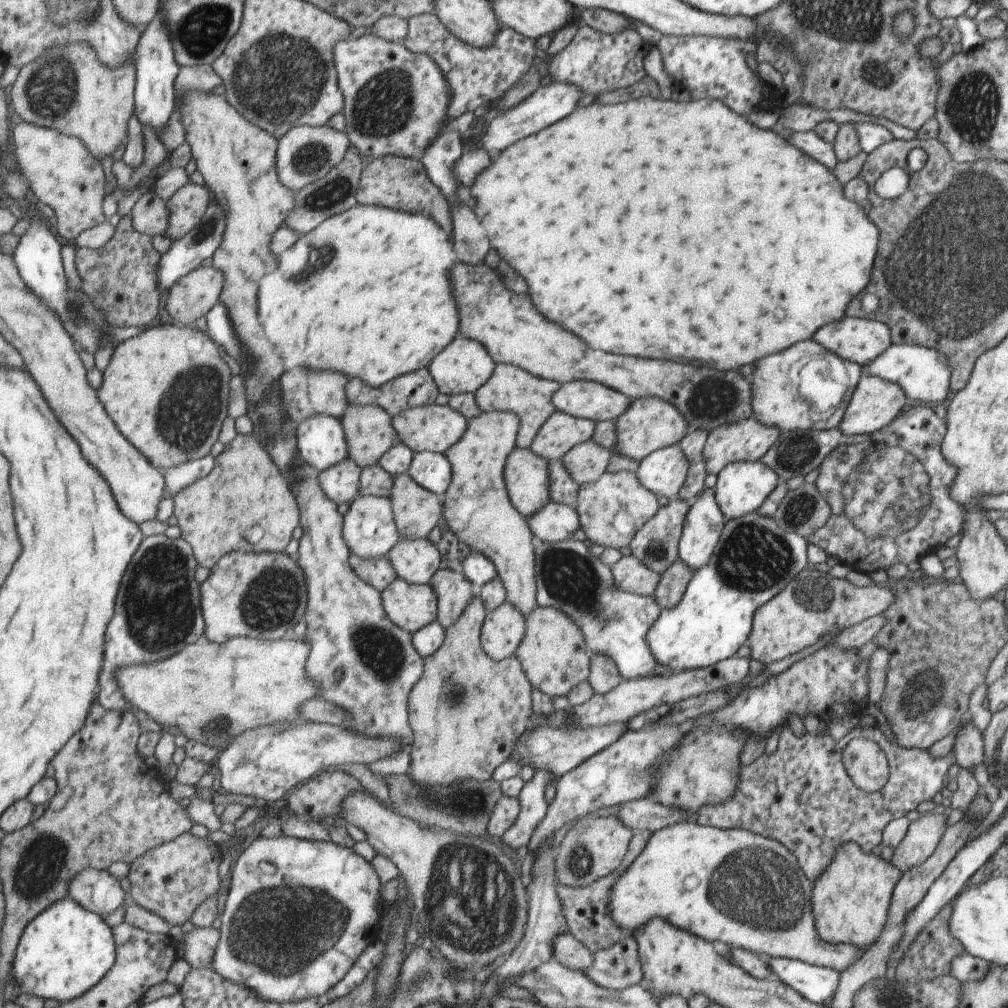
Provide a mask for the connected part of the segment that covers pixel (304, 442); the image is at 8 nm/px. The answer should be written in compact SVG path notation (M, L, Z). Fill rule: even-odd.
M328 415L313 416L311 420L307 420L307 422L301 422L301 424L298 425L298 429L300 430L300 452L302 459L305 463L313 466L313 468L320 473L328 471L329 468L336 467L350 458L348 437L345 433L344 425L339 419Z

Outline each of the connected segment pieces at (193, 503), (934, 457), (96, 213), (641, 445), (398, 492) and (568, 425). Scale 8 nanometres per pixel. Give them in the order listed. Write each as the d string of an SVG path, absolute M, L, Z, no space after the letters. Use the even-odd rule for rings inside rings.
M253 432L238 434L216 458L214 470L208 476L199 478L195 484L179 490L174 502L174 515L182 532L181 538L192 545L198 564L210 571L233 552L285 552L301 524L300 504L296 494L288 480L285 480L280 466L273 461L267 448Z
M914 403L907 410L889 427L873 432L867 441L830 451L818 467L814 486L829 504L830 516L807 540L821 548L827 557L835 556L839 563L860 573L869 574L873 568L886 569L895 562L908 565L921 558L915 552L931 554L933 548L955 536L968 518L969 510L957 504L952 496L951 486L958 470L955 465L948 465L940 452L947 426L931 412L931 406Z
M22 121L11 129L11 143L37 202L40 202L43 209L48 208L56 217L58 237L76 241L83 232L108 220L103 214L107 186L105 168L80 138Z
M643 396L641 399L633 399L628 411L615 421L616 446L614 453L640 462L651 452L678 444L687 435L688 421L675 405L657 397Z
M406 472L393 479L388 498L400 537L427 539L427 532L435 526L441 512L437 495L417 485Z
M554 411L532 441L530 450L547 462L560 460L577 444L590 439L594 431L595 422Z

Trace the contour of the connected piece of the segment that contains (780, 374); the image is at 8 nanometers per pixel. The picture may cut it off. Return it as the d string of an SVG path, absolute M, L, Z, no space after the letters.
M812 339L805 340L801 344L793 344L791 348L779 352L779 354L773 354L773 356L767 356L765 360L759 360L755 364L755 370L753 370L753 390L751 390L751 416L755 417L761 424L768 426L775 426L780 431L795 430L795 428L807 428L807 408L801 406L805 404L797 390L789 386L787 382L787 370L789 370L789 364L799 360L801 356L817 356L823 352L823 345L819 346Z

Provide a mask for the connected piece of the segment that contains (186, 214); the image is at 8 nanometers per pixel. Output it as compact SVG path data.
M189 182L167 202L169 228L166 236L174 243L187 236L203 220L209 202L213 199L211 189Z

